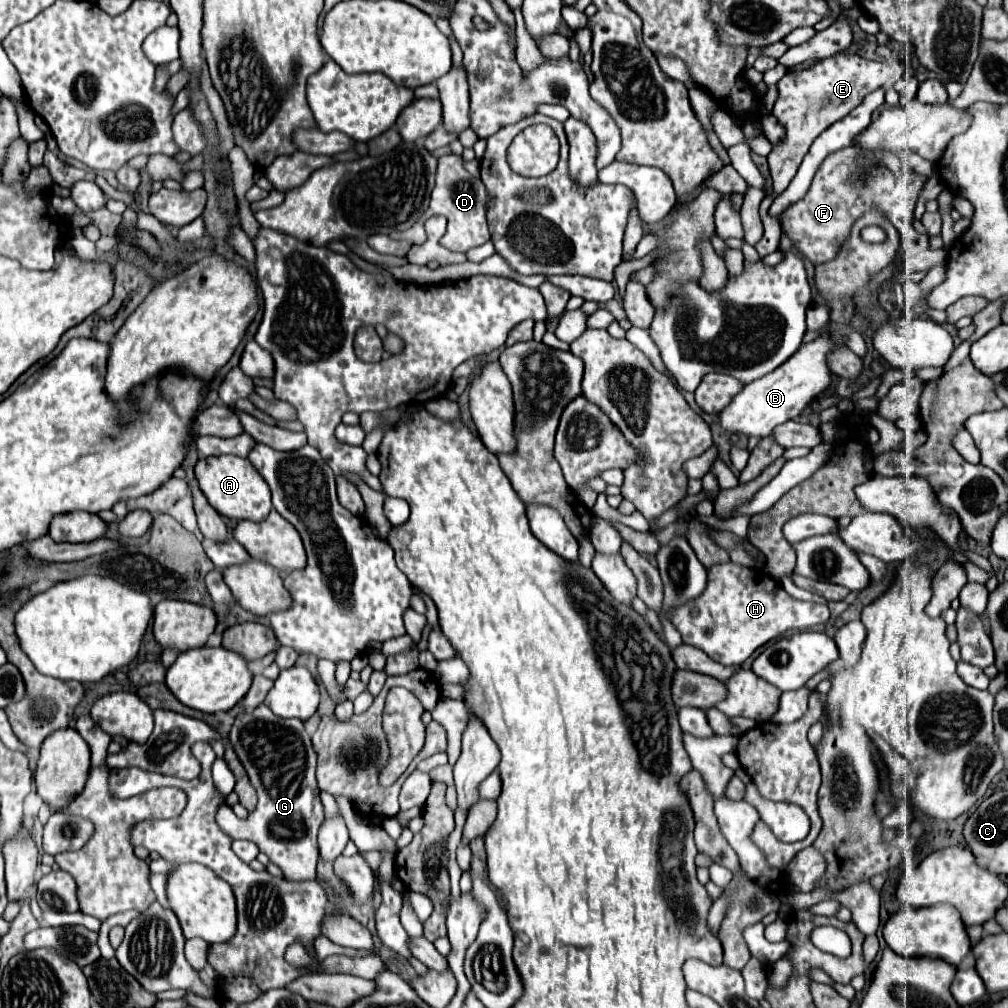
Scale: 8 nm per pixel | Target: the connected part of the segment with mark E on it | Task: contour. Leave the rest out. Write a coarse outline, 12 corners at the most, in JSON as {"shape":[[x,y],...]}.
{"shape":[[833,55],[777,83],[785,137],[767,155],[761,257],[777,251],[768,214],[813,141],[889,79],[889,63]]}

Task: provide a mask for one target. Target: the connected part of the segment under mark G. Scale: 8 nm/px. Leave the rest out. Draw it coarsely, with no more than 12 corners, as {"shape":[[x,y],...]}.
{"shape":[[267,705],[231,743],[259,803],[217,823],[287,881],[313,881],[325,821],[303,721]]}

